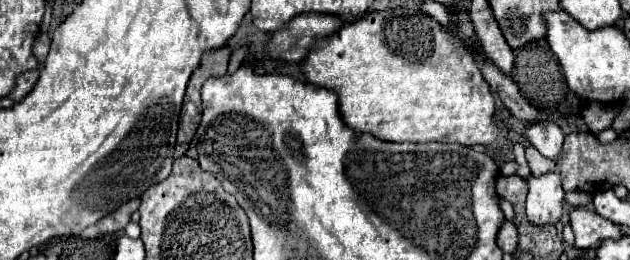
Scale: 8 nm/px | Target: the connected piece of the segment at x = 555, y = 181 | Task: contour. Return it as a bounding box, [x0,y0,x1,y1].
[526,171,564,225]

